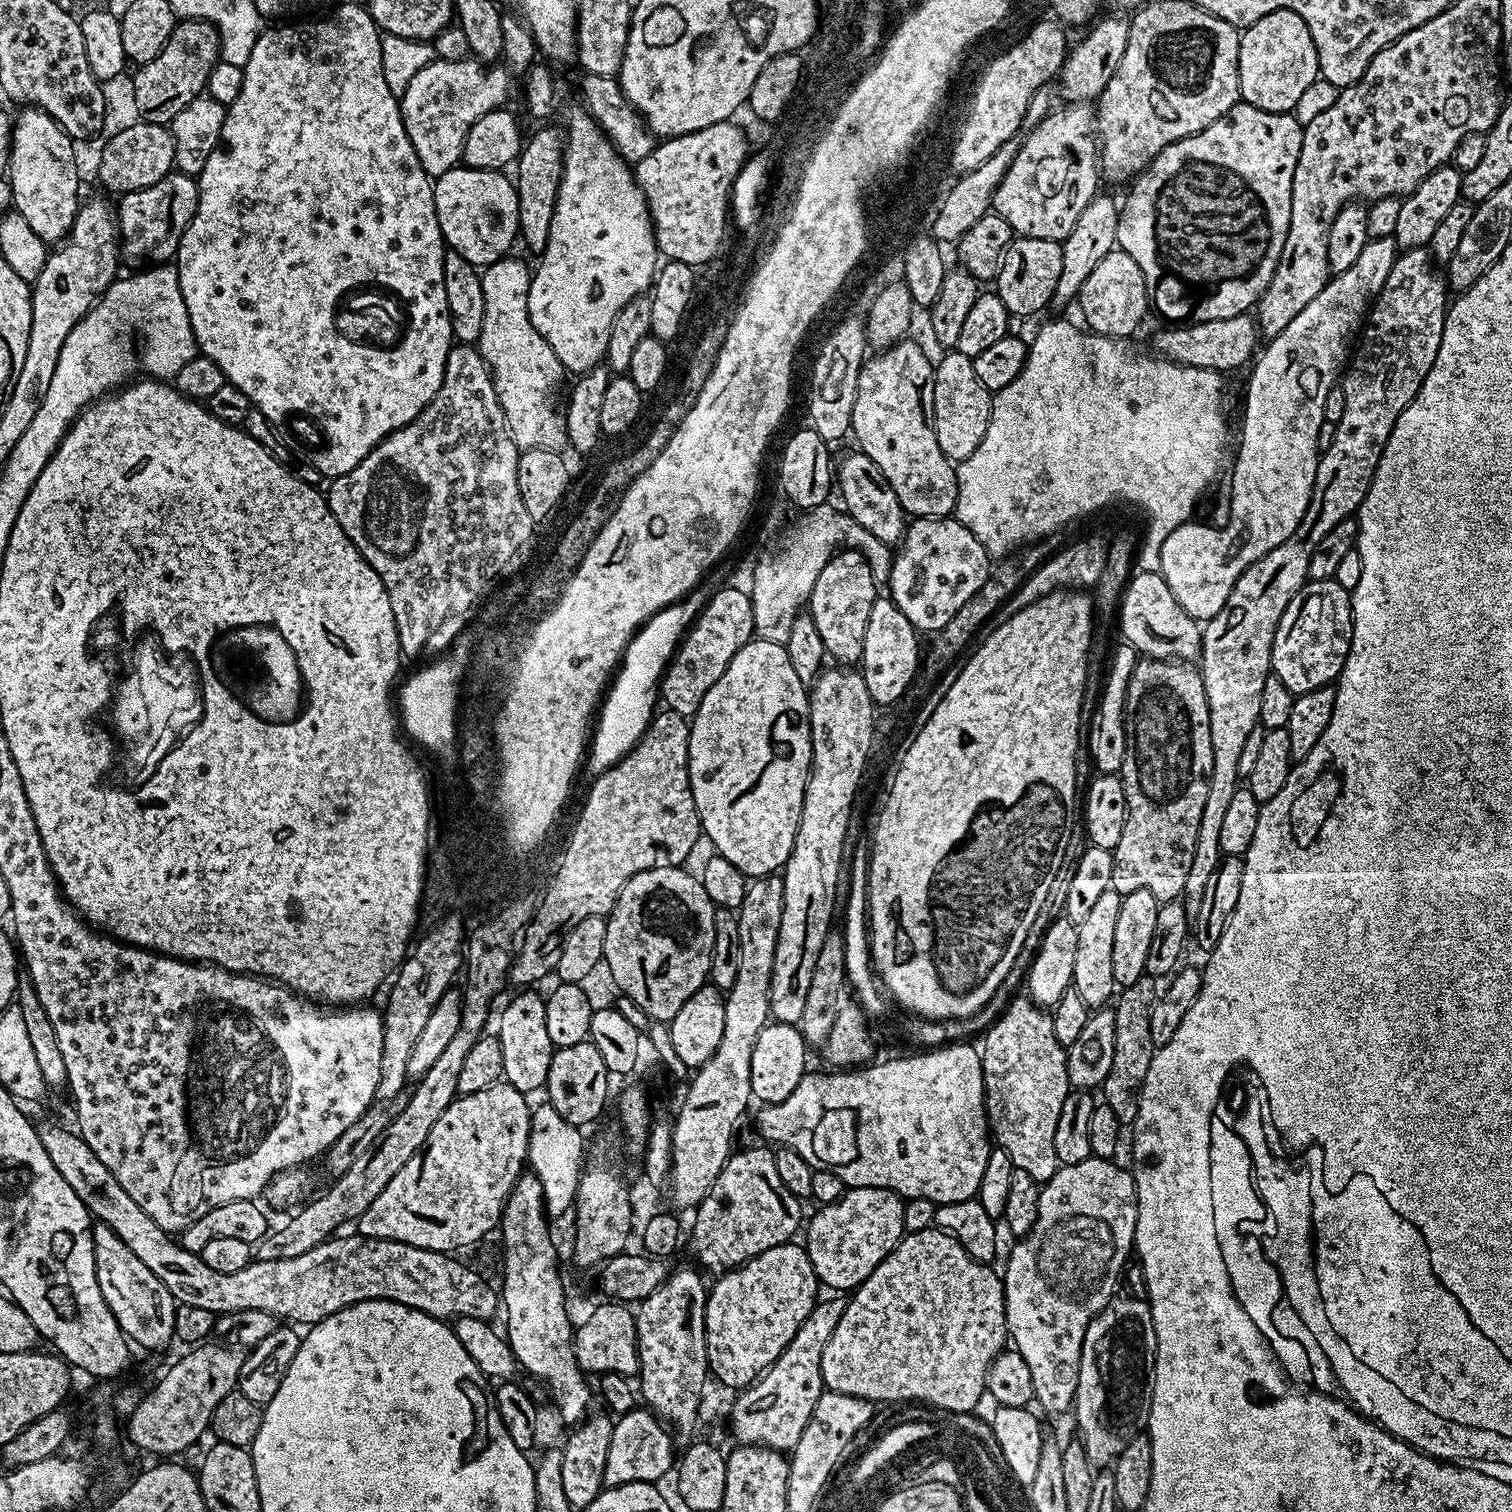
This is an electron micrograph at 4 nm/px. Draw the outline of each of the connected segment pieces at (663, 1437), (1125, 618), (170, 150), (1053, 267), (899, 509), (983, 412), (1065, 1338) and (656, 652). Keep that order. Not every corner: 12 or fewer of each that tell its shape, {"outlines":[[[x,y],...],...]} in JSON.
{"outlines":[[[636,1406],[612,1425],[605,1485],[674,1468],[665,1421]],[[1137,571],[1120,604],[1125,643],[1194,660],[1203,631],[1159,572]],[[135,122],[100,152],[100,184],[115,194],[173,171],[171,127]],[[1016,236],[994,291],[1013,317],[1052,303],[1063,243]],[[864,452],[834,468],[843,507],[881,542],[899,545],[904,507]],[[947,351],[933,369],[931,416],[949,460],[985,437],[992,394],[970,356]],[[1136,1177],[1043,1181],[1028,1284],[1004,1284],[1034,1400],[1076,1403],[1082,1342],[1136,1239]],[[692,589],[637,629],[584,760],[593,777],[637,744],[658,685],[708,602]]]}

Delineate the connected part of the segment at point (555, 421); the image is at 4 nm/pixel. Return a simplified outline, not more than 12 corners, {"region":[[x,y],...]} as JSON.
{"region":[[480,272],[480,353],[516,447],[565,447],[566,376],[528,313],[532,272]]}

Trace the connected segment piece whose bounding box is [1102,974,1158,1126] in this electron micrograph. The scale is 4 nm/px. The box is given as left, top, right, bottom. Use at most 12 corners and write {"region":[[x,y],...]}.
{"region":[[1157,977],[1114,1000],[1114,1066],[1102,1100],[1124,1126],[1140,1113],[1154,1051]]}

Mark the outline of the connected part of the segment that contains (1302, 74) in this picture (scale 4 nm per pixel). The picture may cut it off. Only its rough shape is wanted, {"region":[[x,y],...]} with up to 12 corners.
{"region":[[1285,8],[1240,33],[1243,103],[1291,113],[1320,76],[1306,22]]}

